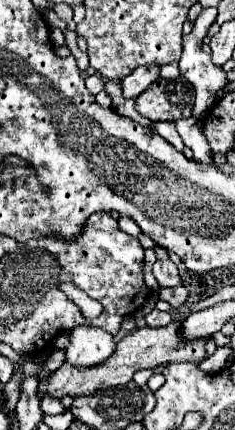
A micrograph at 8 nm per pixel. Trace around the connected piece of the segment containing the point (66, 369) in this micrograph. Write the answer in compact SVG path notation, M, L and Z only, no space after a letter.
M173 321L167 327L143 327L137 331L131 331L129 335L125 335L119 343L117 343L117 351L113 353L113 359L109 359L109 363L103 363L101 367L69 367L67 363L63 363L57 371L53 371L47 379L39 381L39 389L37 389L37 397L43 399L45 395L55 397L55 399L63 399L65 395L71 397L79 397L79 395L93 395L97 389L105 389L105 387L115 387L115 385L123 385L127 381L131 381L133 373L141 371L141 369L155 369L159 365L167 365L167 363L175 363L175 361L195 361L200 363L206 358L205 339L203 341L193 341L193 343L185 343L179 337L179 321Z

